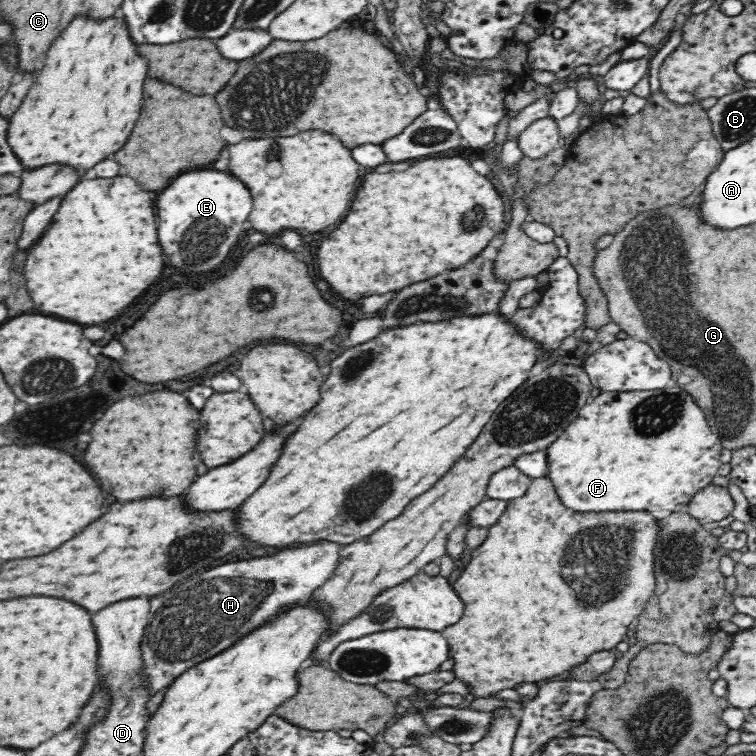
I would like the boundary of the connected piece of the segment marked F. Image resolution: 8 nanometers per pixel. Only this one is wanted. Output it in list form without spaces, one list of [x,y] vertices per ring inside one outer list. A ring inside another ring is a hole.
[[[672,383],[666,388],[658,390],[634,390],[630,392],[601,392],[598,396],[592,397],[578,412],[578,416],[570,423],[570,426],[554,441],[548,448],[548,477],[552,480],[556,492],[560,495],[562,502],[576,512],[602,512],[602,510],[647,510],[654,513],[656,517],[669,513],[679,512],[690,498],[700,493],[706,486],[713,485],[714,476],[718,475],[720,468],[720,452],[723,444],[720,438],[712,432],[707,415],[702,412],[694,398],[684,392],[680,386]]]

